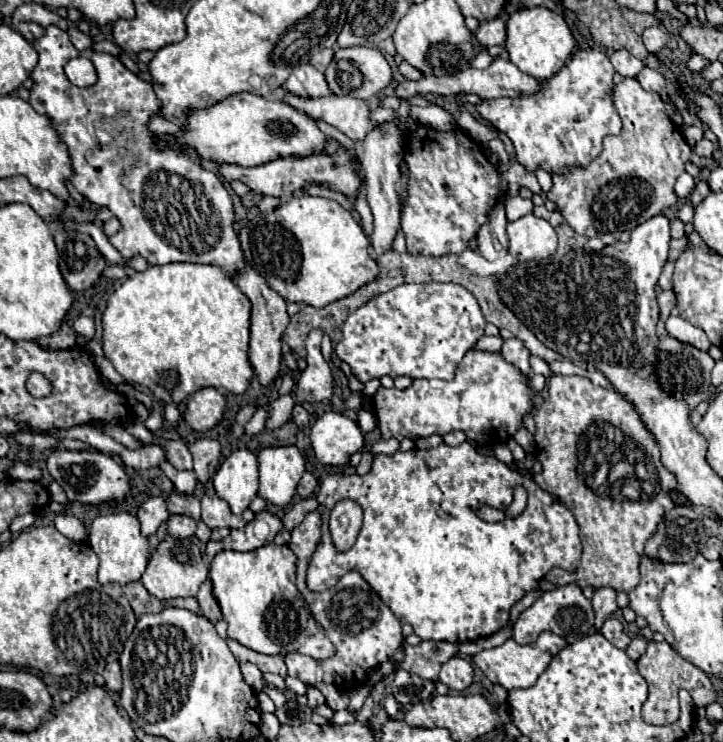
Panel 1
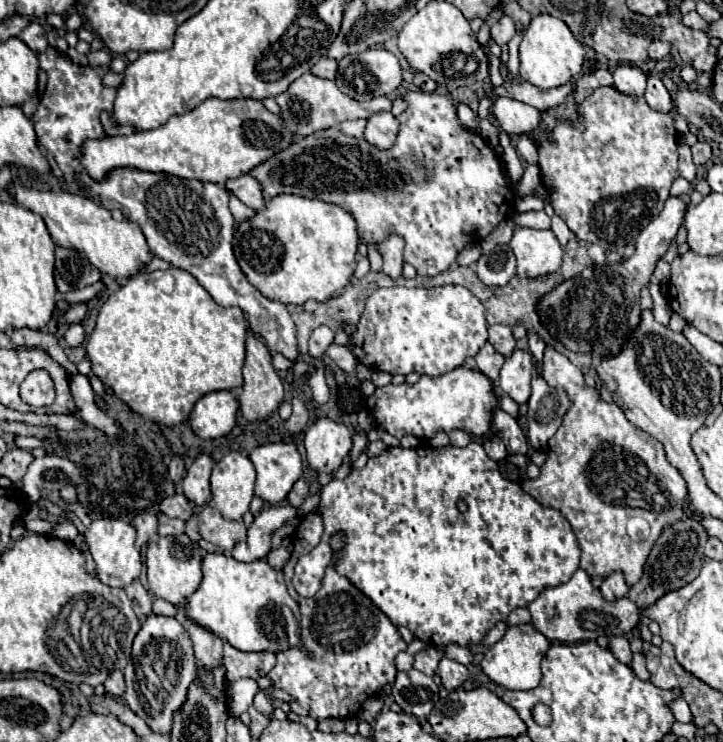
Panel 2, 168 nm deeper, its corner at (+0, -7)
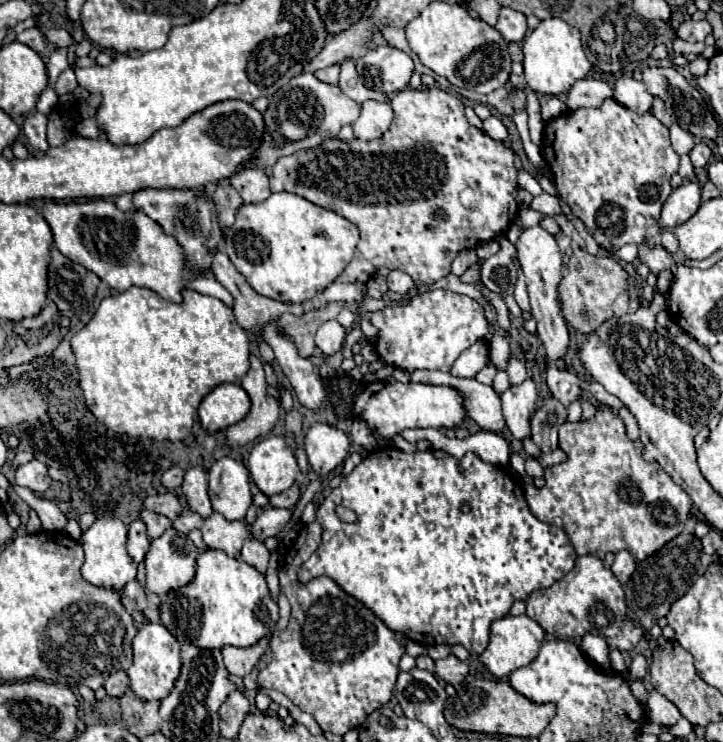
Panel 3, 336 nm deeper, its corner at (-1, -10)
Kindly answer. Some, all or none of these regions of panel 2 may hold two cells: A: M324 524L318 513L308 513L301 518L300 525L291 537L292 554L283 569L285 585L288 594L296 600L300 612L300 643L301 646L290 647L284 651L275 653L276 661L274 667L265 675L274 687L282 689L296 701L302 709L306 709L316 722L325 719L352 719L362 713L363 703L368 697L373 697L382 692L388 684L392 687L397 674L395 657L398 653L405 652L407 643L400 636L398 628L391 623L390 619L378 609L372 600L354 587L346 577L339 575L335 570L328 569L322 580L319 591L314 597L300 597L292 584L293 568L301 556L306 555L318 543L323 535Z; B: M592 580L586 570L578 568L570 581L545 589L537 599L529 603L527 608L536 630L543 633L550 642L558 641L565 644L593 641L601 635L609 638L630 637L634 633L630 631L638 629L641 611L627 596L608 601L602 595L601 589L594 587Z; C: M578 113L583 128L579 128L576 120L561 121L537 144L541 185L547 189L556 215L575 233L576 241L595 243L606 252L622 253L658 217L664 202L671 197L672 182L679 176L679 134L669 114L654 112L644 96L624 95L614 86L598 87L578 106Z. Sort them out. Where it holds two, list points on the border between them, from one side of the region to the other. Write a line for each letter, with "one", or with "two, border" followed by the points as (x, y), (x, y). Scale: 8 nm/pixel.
A: one
B: one
C: one

